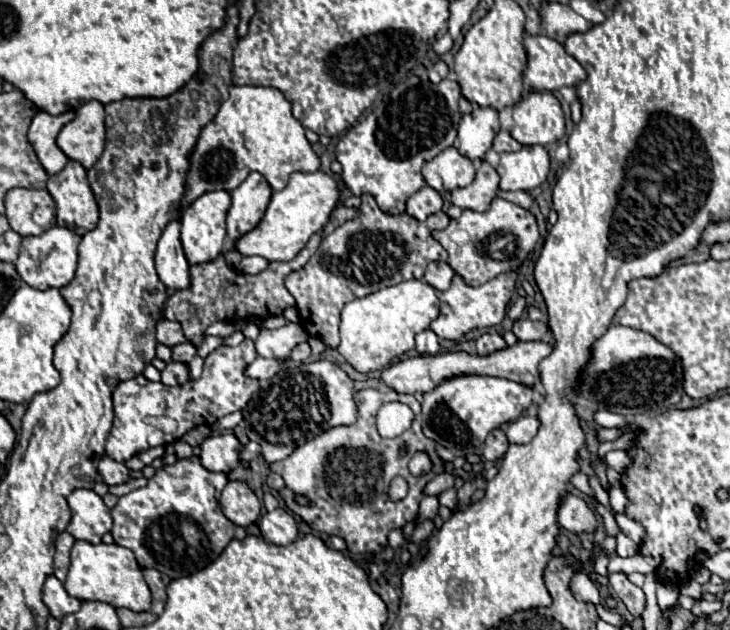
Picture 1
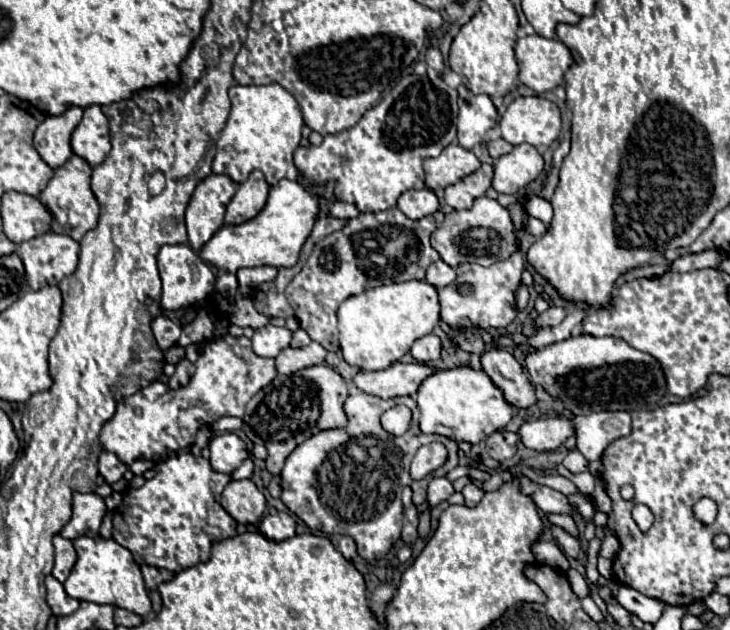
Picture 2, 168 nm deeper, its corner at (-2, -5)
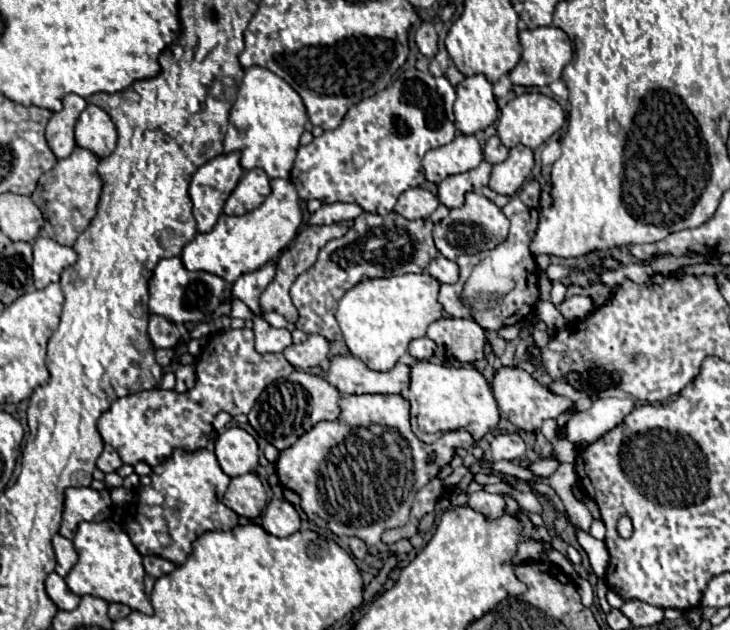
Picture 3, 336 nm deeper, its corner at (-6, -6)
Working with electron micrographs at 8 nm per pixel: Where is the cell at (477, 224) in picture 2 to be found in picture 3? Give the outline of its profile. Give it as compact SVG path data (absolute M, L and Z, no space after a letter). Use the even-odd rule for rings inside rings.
M468 192L464 206L450 210L444 220L434 224L434 244L448 260L456 260L464 254L476 254L500 246L508 238L508 226L508 218L492 200L480 192Z

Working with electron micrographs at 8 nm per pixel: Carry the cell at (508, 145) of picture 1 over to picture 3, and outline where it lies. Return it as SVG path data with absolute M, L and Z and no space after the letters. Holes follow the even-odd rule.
M492 136L484 146L484 160L490 164L498 164L498 162L504 162L508 158L508 152L510 150L500 142L500 138Z

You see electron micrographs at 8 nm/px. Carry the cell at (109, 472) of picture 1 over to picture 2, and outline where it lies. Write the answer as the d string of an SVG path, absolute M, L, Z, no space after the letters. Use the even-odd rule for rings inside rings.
M102 451L102 453L100 453L98 471L100 471L100 475L106 479L106 483L112 485L114 481L122 479L122 475L124 475L126 469L128 469L128 467L126 467L114 453L110 453L110 451Z

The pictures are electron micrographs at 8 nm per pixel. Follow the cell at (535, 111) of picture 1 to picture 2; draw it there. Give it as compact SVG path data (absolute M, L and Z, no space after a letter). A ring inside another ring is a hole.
M538 95L516 97L500 117L498 127L510 145L550 145L560 133L560 109Z

